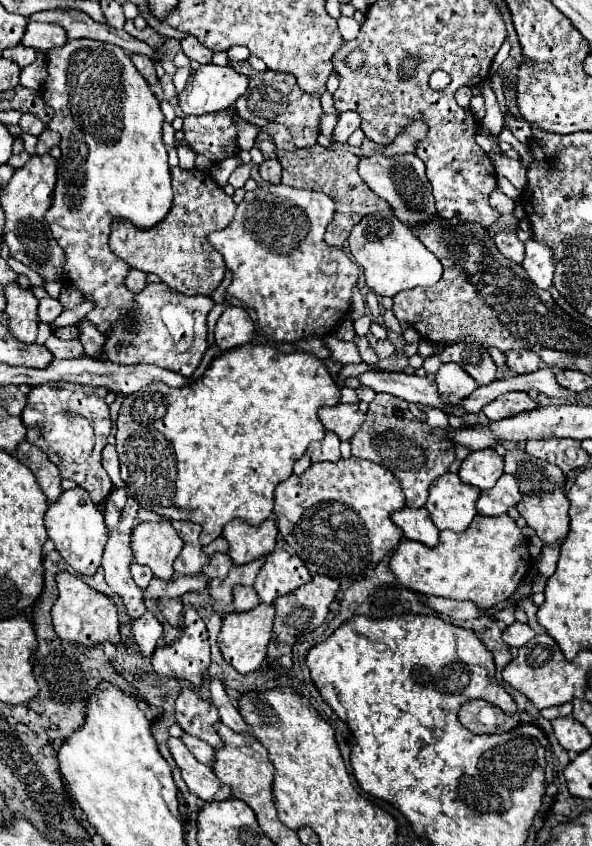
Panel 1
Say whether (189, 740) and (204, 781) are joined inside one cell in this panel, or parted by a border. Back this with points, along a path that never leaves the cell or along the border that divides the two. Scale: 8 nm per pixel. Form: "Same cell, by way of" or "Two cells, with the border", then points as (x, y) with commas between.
Two cells, with the border (180, 738), (197, 761), (211, 767)

